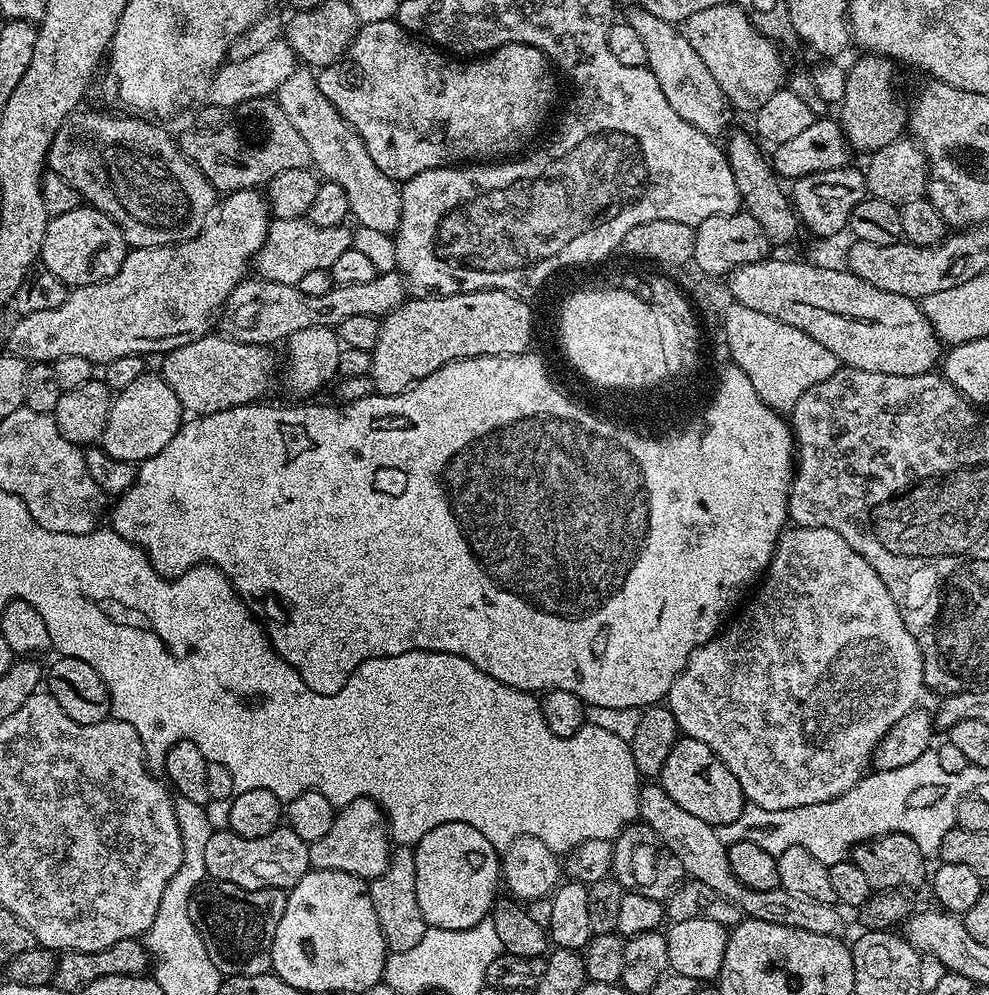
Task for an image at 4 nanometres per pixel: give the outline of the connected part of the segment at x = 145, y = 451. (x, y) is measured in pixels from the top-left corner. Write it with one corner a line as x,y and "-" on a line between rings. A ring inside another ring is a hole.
143,374
115,393
110,406
110,418
106,418
106,430
100,435
99,447
103,448
110,458
118,458
122,462
139,465
141,462
154,458
174,434
178,434
180,425
185,419
184,407
174,398
174,390
159,374

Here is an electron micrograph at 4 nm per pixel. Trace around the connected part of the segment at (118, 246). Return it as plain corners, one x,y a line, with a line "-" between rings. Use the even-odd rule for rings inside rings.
81,206
70,210
70,214
58,214
49,219
39,263
43,271
66,282
69,289
81,288
109,280
111,276
118,274
129,251
130,246
122,230
106,213
91,206

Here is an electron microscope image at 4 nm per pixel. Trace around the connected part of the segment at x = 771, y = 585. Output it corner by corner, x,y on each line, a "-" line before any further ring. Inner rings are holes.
785,527
776,543
776,553
772,555
768,570
755,592
756,597
749,602
748,609
740,617
737,615
727,627
690,654
686,666
670,686
666,707
674,714
684,736
706,742
706,746
710,746
710,750
714,750
714,754
718,754
718,758
726,762
730,774
738,778
738,786
742,786
747,803
757,804
766,810
786,810
830,802
846,794
846,790
853,788
866,775
878,741
890,730
890,726
894,726
894,722
898,722
898,718
921,703
920,692
925,691
924,663
918,642
914,642
910,630
906,630
906,622
902,622
902,614
894,598
890,598
886,582
882,582
882,578
874,574
874,566
870,566
870,562
866,562
862,554
853,550
850,542
842,538
842,534
829,528

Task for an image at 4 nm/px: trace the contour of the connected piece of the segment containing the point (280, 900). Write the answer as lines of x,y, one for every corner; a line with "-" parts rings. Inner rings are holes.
213,880
205,882
190,898
190,918
202,934
202,942
206,942
206,951
214,966
218,966
221,977
253,976
269,971
272,967
272,943
278,930
278,922
282,922
282,914
286,914
288,892
282,888
263,888
262,890
246,890
242,886
234,886
230,882

